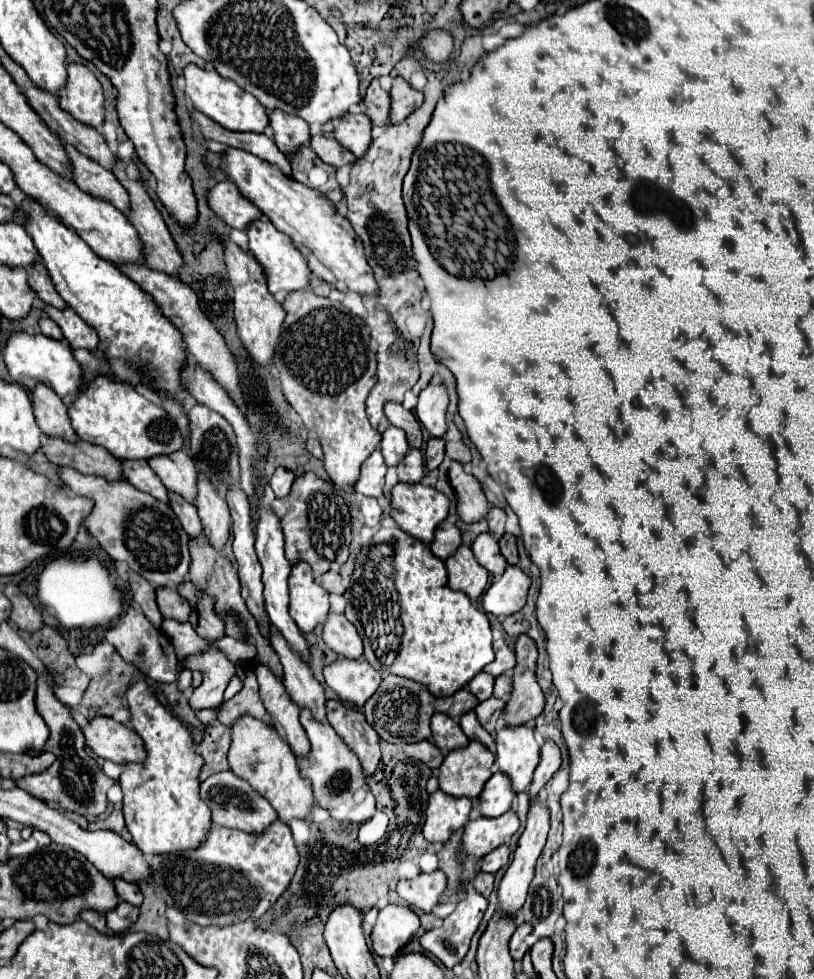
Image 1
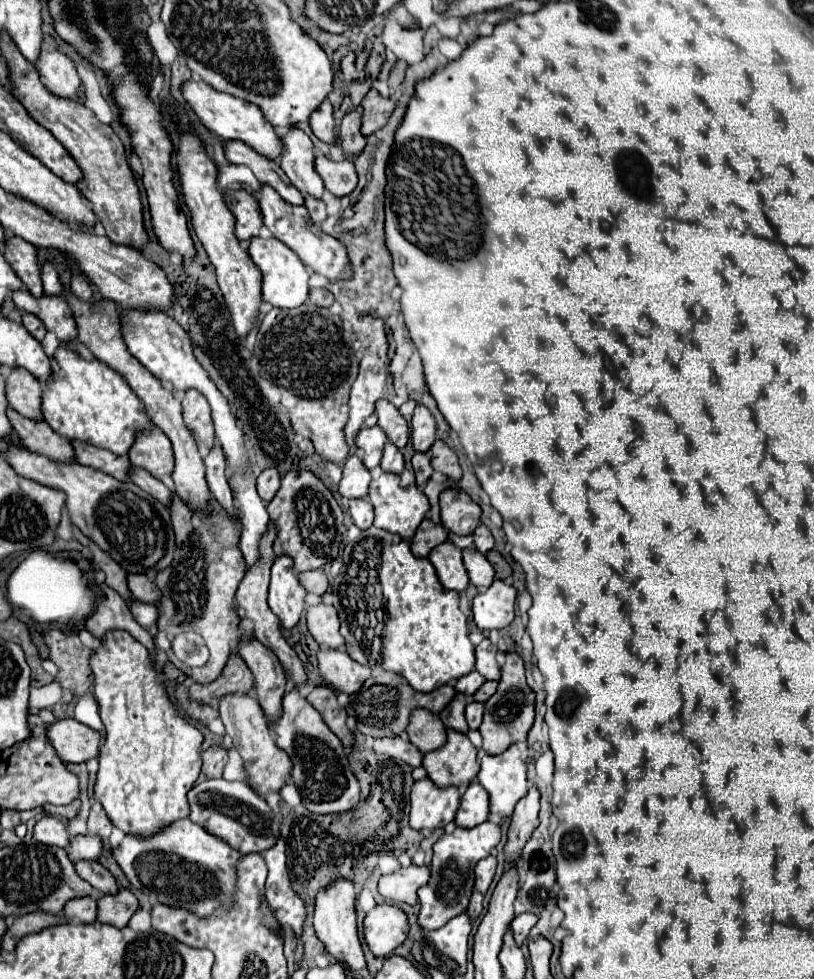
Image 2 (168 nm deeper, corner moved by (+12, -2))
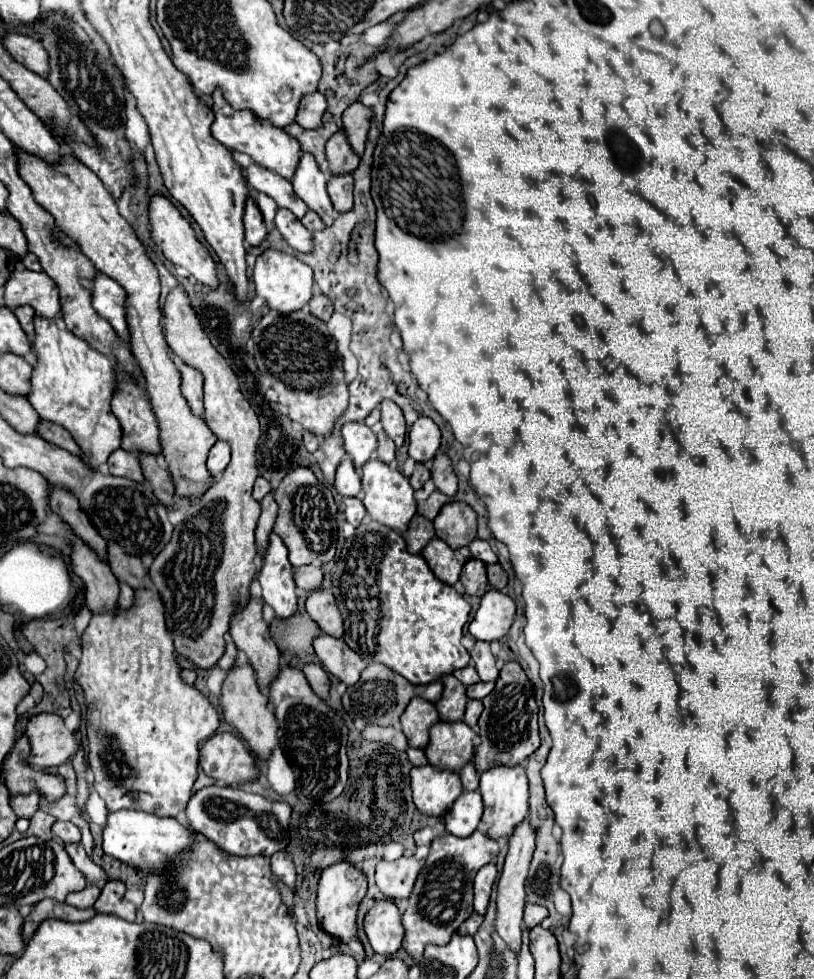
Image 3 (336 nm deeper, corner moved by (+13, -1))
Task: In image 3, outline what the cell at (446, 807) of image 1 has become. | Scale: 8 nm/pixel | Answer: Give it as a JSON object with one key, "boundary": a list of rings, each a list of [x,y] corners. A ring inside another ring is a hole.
{"boundary":[[[430,766],[412,768],[412,798],[416,808],[428,816],[444,816],[462,794],[458,772],[436,770]]]}

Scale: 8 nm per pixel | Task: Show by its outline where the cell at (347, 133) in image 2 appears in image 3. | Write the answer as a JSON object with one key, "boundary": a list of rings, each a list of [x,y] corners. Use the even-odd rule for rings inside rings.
{"boundary":[[[338,130],[326,144],[326,158],[330,164],[330,174],[348,174],[354,172],[354,168],[360,162],[360,156],[354,152],[354,148],[348,142],[348,136],[344,130]]]}

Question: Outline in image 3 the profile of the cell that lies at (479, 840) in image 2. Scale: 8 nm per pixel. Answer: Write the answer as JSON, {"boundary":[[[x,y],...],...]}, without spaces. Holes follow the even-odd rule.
{"boundary":[[[476,830],[468,838],[458,838],[458,836],[452,836],[448,832],[444,836],[434,838],[430,854],[426,858],[426,864],[424,864],[424,868],[422,868],[422,872],[420,872],[416,884],[414,884],[414,892],[408,898],[408,908],[402,914],[402,922],[404,922],[404,928],[406,928],[404,948],[408,950],[410,956],[414,956],[414,960],[422,958],[426,944],[446,944],[450,940],[450,936],[458,930],[458,926],[472,914],[472,910],[474,910],[472,908],[474,876],[484,864],[494,862],[496,854],[498,854],[498,842],[492,840],[490,836],[486,836],[486,832],[482,832],[482,830]]]}

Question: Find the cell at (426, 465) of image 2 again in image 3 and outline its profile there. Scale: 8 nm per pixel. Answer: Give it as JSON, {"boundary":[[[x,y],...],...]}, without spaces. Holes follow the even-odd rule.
{"boundary":[[[416,462],[414,472],[412,472],[412,476],[410,476],[410,484],[418,490],[418,488],[422,488],[422,484],[424,484],[428,478],[430,478],[430,470],[428,470],[428,466]]]}

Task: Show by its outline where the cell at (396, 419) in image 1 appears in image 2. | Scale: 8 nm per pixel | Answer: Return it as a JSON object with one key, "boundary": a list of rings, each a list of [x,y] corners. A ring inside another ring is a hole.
{"boundary":[[[377,401],[377,415],[379,415],[377,425],[385,431],[387,439],[399,449],[403,449],[409,441],[409,425],[399,413],[399,409],[389,401]]]}

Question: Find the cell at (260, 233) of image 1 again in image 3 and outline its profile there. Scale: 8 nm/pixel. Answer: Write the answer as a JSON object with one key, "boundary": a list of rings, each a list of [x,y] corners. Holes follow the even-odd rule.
{"boundary":[[[274,248],[264,250],[256,258],[252,280],[254,280],[254,286],[256,286],[256,294],[266,298],[268,306],[272,310],[282,312],[282,314],[304,308],[308,304],[308,300],[312,298],[312,284],[314,284],[312,282],[312,268],[308,264],[304,264],[302,260],[294,258],[292,254],[278,252]]]}

